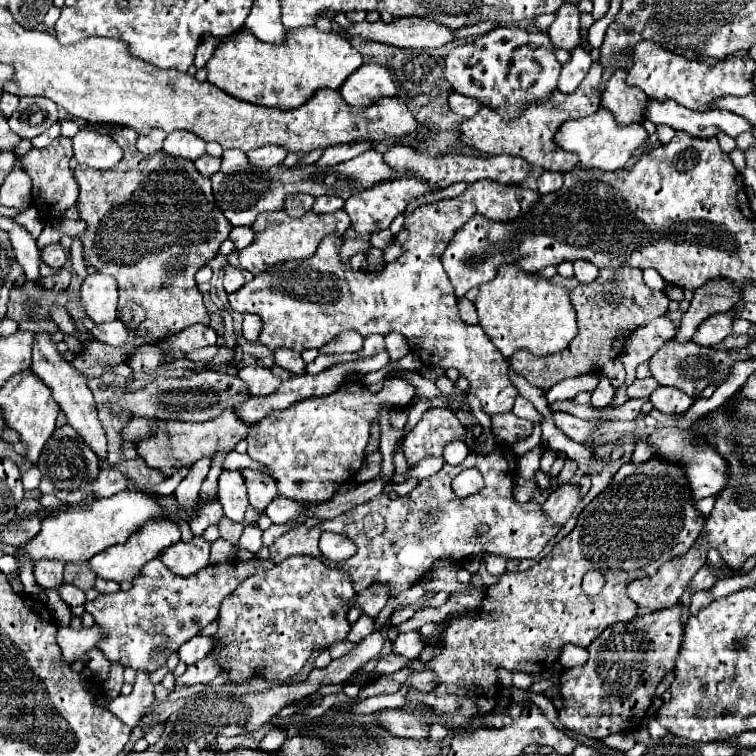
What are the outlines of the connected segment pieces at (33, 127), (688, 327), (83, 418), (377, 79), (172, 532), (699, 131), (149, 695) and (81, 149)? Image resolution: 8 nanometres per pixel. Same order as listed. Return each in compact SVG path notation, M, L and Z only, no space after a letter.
M21 98L19 108L9 118L11 130L21 138L35 138L57 122L57 106L47 98Z
M713 280L707 282L703 288L699 288L691 300L689 310L681 318L681 326L675 332L677 342L689 342L699 328L703 320L707 320L713 314L727 312L733 308L733 304L743 296L741 290L733 290L729 282L725 280Z
M37 332L33 338L33 374L45 382L45 386L53 392L53 400L61 406L61 410L67 416L67 422L79 432L79 436L85 440L85 444L99 456L107 456L107 440L105 432L101 428L101 422L97 418L97 408L95 408L95 398L87 386L87 380L83 378L81 372L73 370L71 364L63 358L63 354L57 350L57 344L51 340L51 334L47 332Z
M363 64L357 72L353 72L345 84L341 86L341 96L351 106L371 106L381 98L397 96L397 88L391 80L389 70L377 64Z
M149 522L149 526L145 526L145 530L137 530L137 534L133 534L133 538L125 542L125 546L113 546L113 550L105 550L105 554L95 554L89 560L89 566L95 570L99 578L105 580L115 580L115 582L133 580L149 560L157 558L165 548L177 544L179 540L181 532L175 522Z
M649 100L647 118L653 124L667 124L673 130L685 132L693 138L715 138L725 132L737 138L743 132L753 132L753 124L729 110L707 110L693 112L677 102L655 102Z
M137 672L137 680L133 684L133 692L129 696L121 696L121 700L111 700L109 710L129 728L135 728L141 718L149 712L149 706L153 704L153 684L149 682L149 674Z
M79 130L73 138L73 158L77 164L105 170L121 160L121 148L107 134L95 130Z

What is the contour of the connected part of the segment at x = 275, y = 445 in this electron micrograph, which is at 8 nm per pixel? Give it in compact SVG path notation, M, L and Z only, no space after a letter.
M385 378L385 386L375 394L357 380L345 382L329 396L297 402L253 424L247 436L247 454L269 470L281 496L297 502L327 502L333 498L335 488L351 480L361 468L369 430L379 420L379 412L385 406L409 408L413 398L415 386L403 378Z

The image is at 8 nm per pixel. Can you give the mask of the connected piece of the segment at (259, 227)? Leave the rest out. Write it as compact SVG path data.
M337 210L333 214L303 214L301 218L289 218L285 212L265 212L259 214L255 224L251 226L255 232L255 240L239 250L239 264L243 270L251 272L251 274L261 274L265 270L271 270L275 264L287 262L287 260L301 260L301 258L309 258L315 254L317 246L321 244L321 240L329 234L335 234L337 238L343 238L347 228L351 226L349 216L345 214L345 210Z

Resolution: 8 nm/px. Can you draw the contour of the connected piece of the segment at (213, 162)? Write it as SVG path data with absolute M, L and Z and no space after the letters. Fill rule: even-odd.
M205 154L203 158L199 158L199 160L195 162L195 168L197 168L197 172L199 172L201 176L211 178L211 176L221 168L221 160L219 160L219 158L211 158L209 154Z

